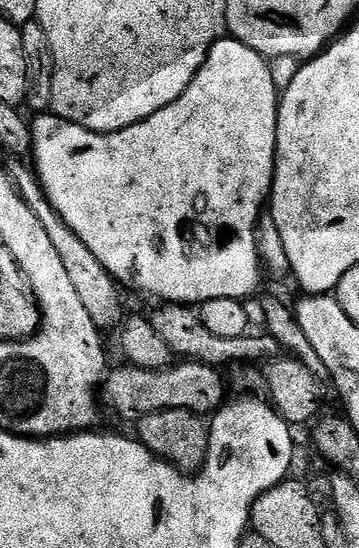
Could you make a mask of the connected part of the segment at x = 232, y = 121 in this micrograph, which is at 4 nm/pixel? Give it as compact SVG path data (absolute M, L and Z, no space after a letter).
M233 39L217 41L208 51L208 59L196 71L190 86L168 107L148 115L132 127L124 127L115 133L97 133L88 131L63 117L54 116L53 112L42 111L33 119L30 126L31 143L34 157L33 172L52 207L76 231L80 243L100 259L100 263L114 276L119 286L127 290L135 289L138 293L147 293L155 297L158 303L197 306L203 301L212 299L245 299L253 298L258 292L258 284L264 281L264 270L257 253L256 235L258 218L264 212L271 189L274 188L274 159L278 155L278 103L280 90L272 83L270 61L257 53L252 47Z

